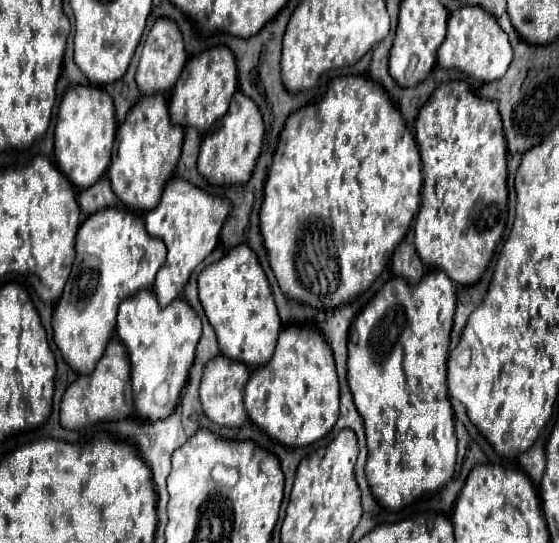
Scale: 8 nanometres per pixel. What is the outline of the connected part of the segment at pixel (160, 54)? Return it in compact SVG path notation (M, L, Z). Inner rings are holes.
M166 17L156 19L156 23L152 25L146 41L144 41L144 49L142 49L142 57L138 63L138 71L136 71L136 83L142 95L154 95L154 93L164 93L170 91L176 83L176 79L180 77L180 71L186 63L186 51L184 51L184 39L182 39L182 31L180 27Z

